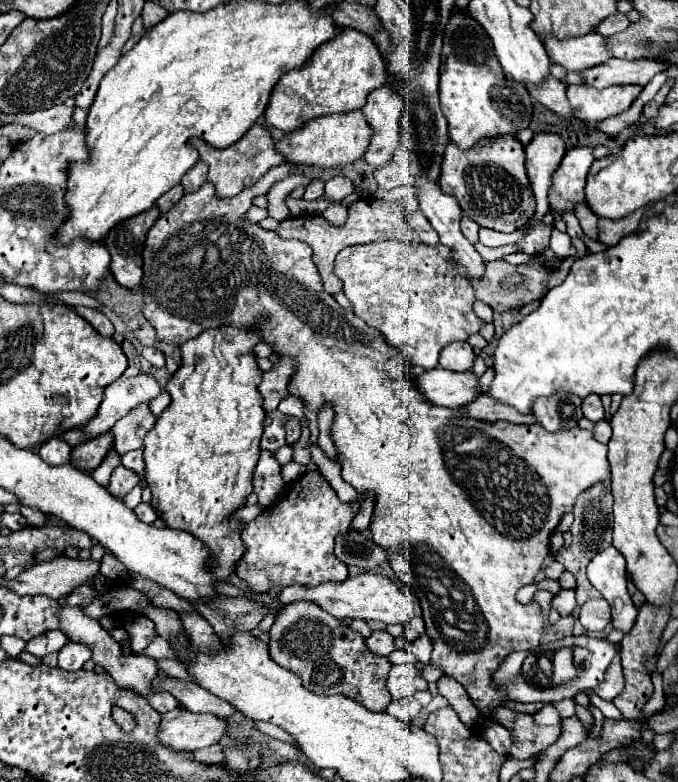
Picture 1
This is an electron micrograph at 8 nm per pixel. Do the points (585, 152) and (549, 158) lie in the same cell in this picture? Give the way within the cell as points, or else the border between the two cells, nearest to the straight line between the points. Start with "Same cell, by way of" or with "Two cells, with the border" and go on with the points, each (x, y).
Two cells, with the border (550, 209), (548, 193), (552, 182), (552, 173), (560, 165), (560, 161), (564, 158), (569, 147)

